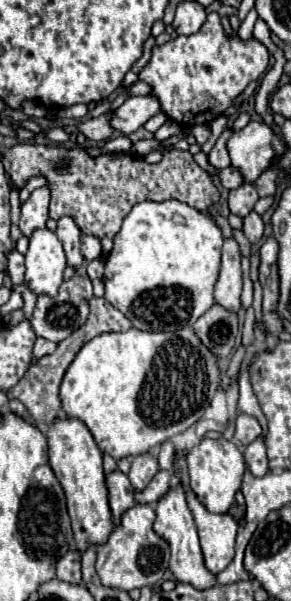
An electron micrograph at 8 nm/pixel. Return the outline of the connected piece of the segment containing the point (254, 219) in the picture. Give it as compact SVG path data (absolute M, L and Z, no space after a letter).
M252 211L248 217L244 217L244 227L242 227L244 235L248 237L250 243L260 243L262 235L264 235L264 223L262 223L262 217Z

